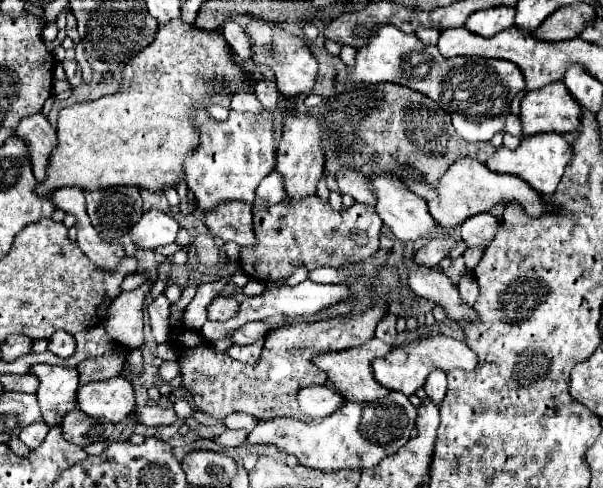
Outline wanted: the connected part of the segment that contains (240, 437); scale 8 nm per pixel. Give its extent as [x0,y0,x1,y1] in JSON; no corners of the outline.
[219,430,247,448]

